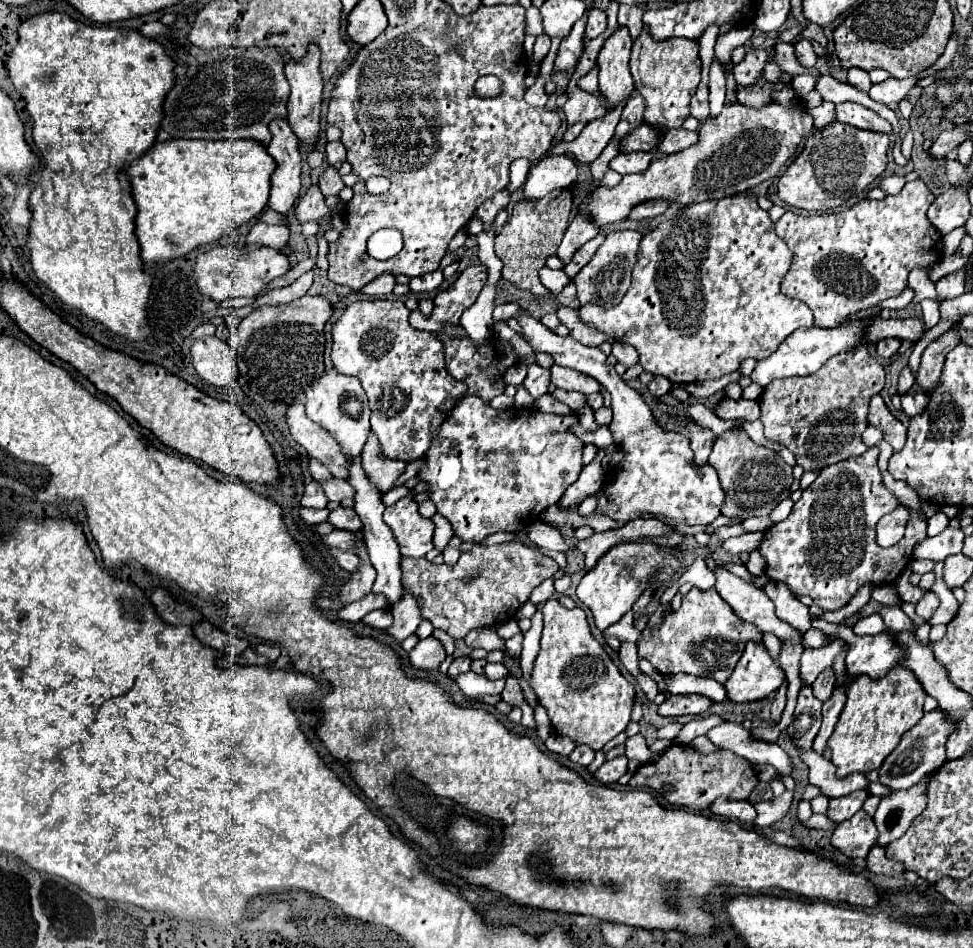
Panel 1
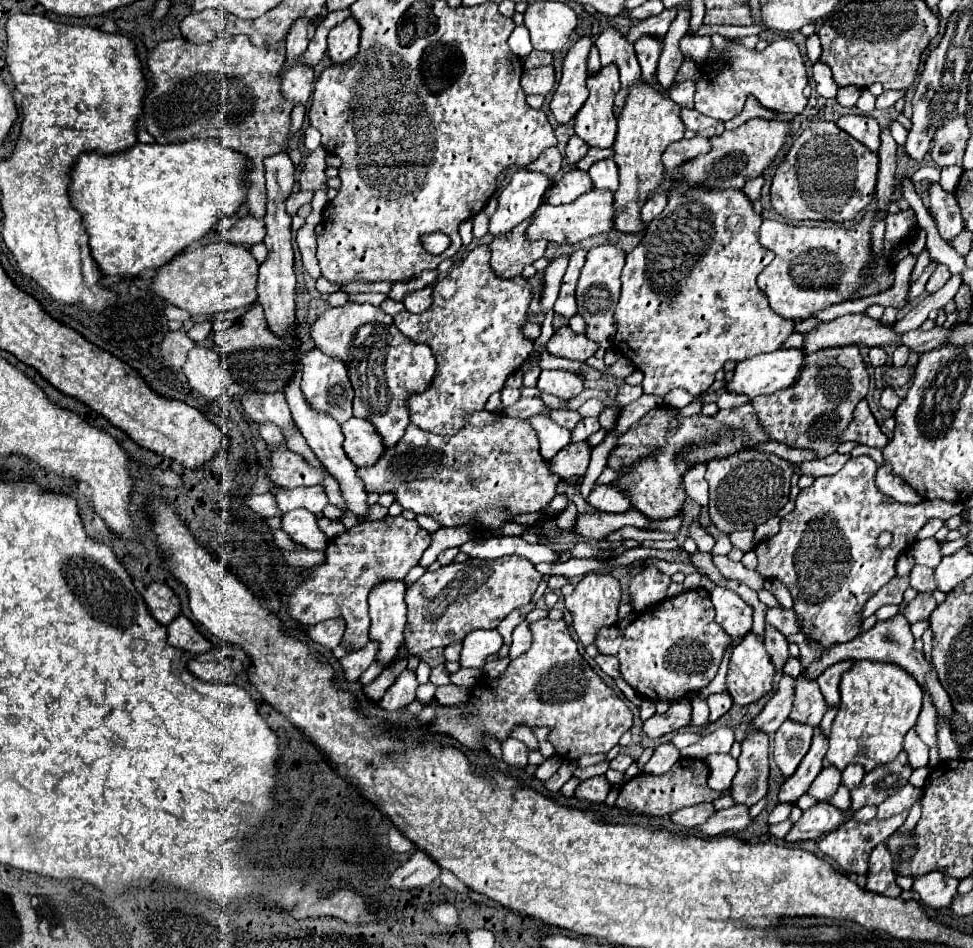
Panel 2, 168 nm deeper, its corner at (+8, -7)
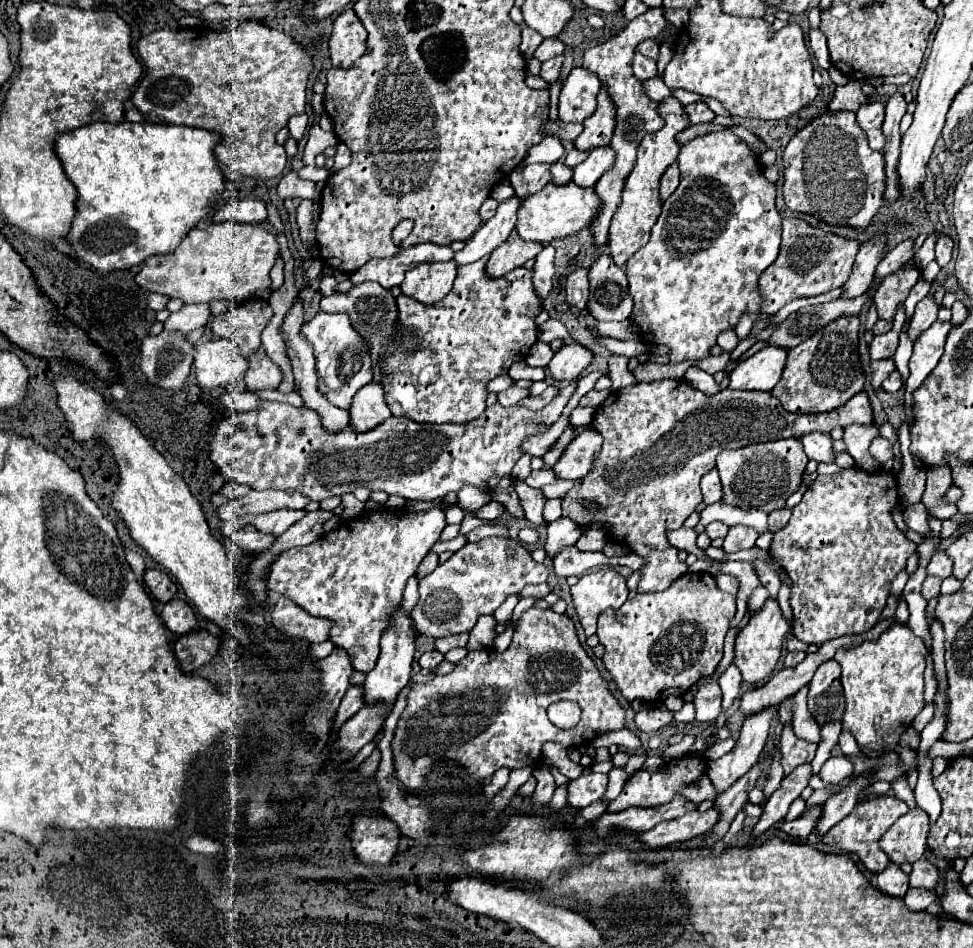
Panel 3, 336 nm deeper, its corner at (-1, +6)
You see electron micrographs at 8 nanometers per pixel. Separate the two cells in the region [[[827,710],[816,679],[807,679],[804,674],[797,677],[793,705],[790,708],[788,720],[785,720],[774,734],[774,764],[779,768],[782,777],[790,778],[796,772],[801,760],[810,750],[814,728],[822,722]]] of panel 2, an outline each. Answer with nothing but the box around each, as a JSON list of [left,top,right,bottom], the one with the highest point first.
[[788,674,827,728],[774,720,814,778]]

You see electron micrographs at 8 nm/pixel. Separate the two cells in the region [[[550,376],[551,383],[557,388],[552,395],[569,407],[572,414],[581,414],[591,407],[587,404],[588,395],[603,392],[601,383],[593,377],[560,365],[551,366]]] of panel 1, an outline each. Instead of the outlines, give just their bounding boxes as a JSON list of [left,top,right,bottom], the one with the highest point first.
[[550,365,603,396],[552,389,590,414]]

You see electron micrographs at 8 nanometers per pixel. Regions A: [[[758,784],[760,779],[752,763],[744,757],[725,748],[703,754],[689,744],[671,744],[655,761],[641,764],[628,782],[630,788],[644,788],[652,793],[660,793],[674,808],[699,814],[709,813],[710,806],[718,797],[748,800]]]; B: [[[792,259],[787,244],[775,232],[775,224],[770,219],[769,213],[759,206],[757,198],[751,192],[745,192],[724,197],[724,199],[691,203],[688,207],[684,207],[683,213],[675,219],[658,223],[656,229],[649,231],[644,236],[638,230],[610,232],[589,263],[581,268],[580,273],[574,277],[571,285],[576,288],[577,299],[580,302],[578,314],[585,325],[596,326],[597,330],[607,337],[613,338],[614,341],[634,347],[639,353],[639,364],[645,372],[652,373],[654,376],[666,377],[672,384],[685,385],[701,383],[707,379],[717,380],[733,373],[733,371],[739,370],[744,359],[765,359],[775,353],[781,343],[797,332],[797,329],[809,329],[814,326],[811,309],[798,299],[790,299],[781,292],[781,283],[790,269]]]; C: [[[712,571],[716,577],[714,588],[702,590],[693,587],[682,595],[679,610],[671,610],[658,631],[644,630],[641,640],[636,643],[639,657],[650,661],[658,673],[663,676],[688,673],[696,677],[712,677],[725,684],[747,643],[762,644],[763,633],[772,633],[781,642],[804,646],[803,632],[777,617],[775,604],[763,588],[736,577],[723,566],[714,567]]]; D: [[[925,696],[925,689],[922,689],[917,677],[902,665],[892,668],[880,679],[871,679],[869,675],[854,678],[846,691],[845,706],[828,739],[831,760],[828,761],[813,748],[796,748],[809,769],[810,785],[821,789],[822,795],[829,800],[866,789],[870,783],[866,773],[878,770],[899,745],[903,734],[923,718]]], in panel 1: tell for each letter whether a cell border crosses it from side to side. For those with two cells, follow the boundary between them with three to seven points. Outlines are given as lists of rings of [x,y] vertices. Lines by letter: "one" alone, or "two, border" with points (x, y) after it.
A: one
B: two, border (644, 236), (636, 252), (630, 284), (622, 299), (610, 307), (593, 303), (580, 306)
C: two, border (713, 588), (738, 616), (754, 624), (763, 632)
D: two, border (829, 760), (835, 768), (835, 774), (840, 778), (852, 772), (863, 772), (865, 774)

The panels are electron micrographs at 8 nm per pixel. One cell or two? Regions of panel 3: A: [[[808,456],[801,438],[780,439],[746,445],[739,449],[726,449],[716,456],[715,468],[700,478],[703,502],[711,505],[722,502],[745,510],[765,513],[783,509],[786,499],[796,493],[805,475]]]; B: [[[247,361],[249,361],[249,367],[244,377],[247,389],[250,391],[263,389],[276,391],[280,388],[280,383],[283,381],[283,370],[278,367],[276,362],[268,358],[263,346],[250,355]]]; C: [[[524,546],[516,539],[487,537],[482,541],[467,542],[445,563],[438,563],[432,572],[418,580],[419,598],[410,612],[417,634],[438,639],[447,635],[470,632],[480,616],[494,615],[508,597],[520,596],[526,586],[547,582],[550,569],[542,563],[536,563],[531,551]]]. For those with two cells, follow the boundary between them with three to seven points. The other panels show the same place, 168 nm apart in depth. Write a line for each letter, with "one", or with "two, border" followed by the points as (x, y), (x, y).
A: two, border (716, 467), (721, 486), (721, 501)
B: one
C: one

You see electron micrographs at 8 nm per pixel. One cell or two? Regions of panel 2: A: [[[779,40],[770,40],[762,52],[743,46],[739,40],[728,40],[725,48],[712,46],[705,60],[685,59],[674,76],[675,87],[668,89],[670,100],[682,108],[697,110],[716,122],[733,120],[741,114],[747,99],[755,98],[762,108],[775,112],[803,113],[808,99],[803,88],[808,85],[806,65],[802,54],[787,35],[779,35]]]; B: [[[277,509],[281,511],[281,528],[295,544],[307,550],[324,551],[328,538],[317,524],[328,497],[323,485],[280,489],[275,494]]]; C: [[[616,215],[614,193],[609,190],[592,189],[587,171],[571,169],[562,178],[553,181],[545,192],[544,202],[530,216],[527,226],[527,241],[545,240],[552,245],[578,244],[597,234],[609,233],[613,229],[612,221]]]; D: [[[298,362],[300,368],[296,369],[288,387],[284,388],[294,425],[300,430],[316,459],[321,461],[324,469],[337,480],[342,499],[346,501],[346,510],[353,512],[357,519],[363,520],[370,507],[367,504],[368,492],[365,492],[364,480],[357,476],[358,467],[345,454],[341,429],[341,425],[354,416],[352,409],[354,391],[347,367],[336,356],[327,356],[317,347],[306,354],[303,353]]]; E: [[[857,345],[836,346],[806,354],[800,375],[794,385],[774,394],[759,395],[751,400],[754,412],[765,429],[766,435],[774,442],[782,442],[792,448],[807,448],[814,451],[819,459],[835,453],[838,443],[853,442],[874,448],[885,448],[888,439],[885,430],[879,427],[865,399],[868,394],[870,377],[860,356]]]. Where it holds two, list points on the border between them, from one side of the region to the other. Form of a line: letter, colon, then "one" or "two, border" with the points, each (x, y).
A: two, border (695, 61), (694, 64), (698, 71), (693, 94), (694, 108)
B: two, border (282, 515), (286, 511), (297, 507), (304, 507), (316, 517)
C: two, border (591, 188), (568, 203), (552, 205), (544, 202)
D: two, border (300, 367), (301, 380), (299, 386), (304, 398), (316, 410), (328, 413), (340, 425)
E: two, border (864, 399), (861, 399), (856, 404), (852, 411), (851, 419), (839, 435), (839, 441)

